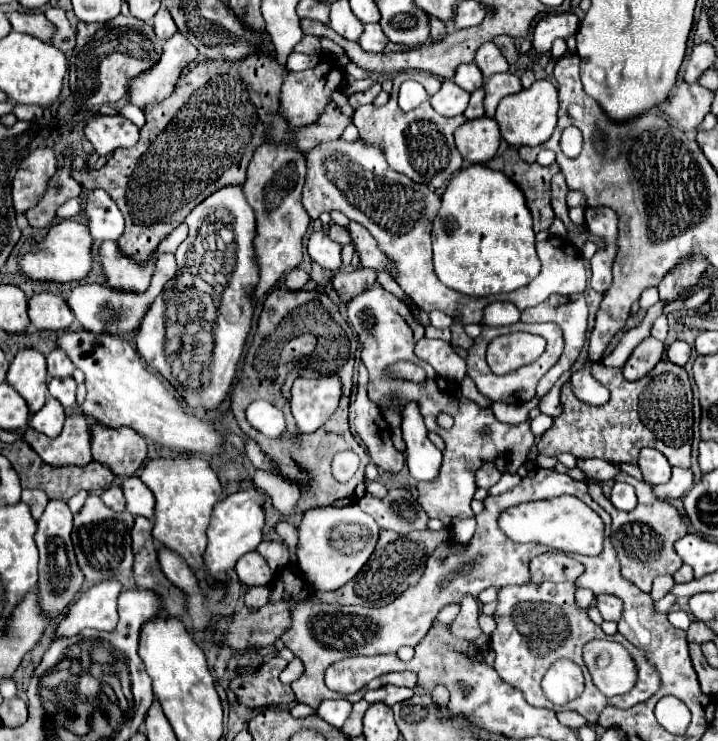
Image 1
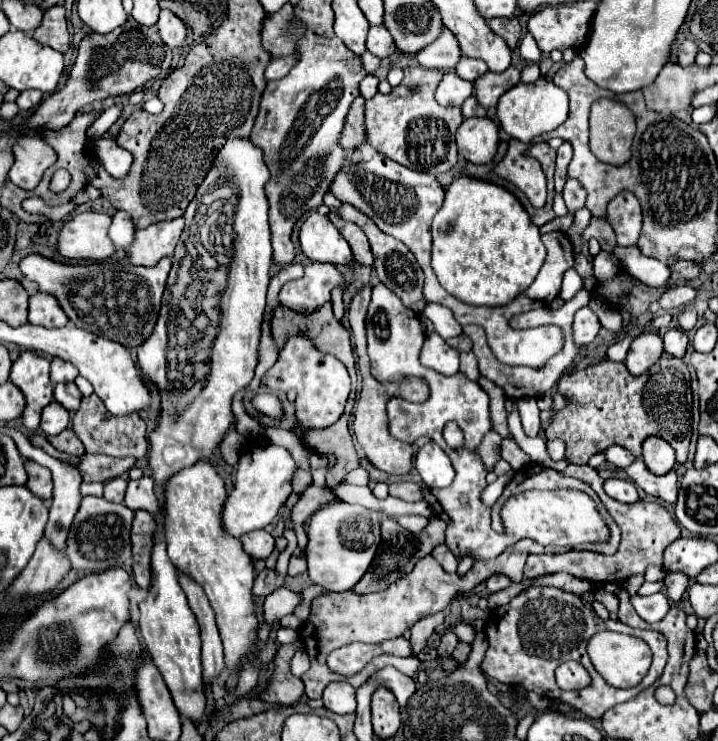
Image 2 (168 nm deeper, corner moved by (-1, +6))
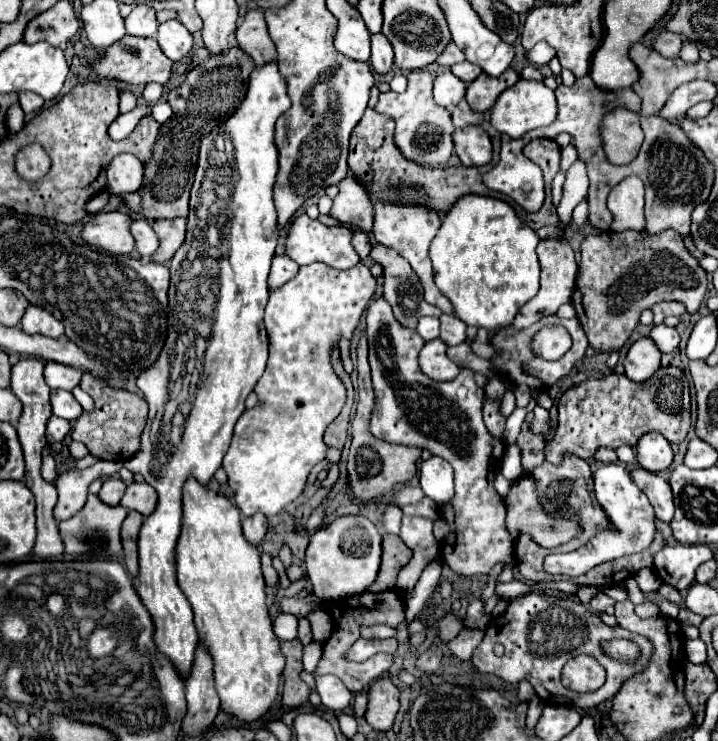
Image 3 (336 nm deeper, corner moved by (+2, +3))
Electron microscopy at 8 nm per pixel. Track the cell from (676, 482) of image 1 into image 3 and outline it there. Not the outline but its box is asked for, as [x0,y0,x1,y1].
[631,468,675,522]

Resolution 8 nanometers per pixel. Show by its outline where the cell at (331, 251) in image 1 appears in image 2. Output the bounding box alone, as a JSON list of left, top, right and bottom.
[300,211,354,265]

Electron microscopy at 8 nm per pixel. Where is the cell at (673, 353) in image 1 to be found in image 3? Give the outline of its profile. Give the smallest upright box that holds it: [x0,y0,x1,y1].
[649,324,679,352]

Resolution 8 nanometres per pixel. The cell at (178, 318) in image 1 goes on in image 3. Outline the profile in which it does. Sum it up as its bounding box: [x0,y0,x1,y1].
[123,62,289,682]

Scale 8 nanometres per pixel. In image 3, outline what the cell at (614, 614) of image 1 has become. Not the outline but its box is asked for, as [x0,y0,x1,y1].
[589,592,615,612]

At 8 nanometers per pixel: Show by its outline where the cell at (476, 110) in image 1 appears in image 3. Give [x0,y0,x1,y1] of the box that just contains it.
[451,100,483,128]

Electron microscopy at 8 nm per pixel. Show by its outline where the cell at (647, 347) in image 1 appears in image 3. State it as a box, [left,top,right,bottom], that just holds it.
[625,338,661,382]

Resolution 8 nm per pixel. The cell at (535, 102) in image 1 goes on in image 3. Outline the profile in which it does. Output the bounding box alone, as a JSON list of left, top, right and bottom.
[491,80,557,138]

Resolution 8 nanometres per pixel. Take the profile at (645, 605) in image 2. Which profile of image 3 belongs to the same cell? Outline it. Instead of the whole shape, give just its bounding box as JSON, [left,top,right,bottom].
[625,578,649,604]

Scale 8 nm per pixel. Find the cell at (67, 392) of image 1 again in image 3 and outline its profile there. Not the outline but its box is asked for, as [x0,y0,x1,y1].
[51,390,83,420]

